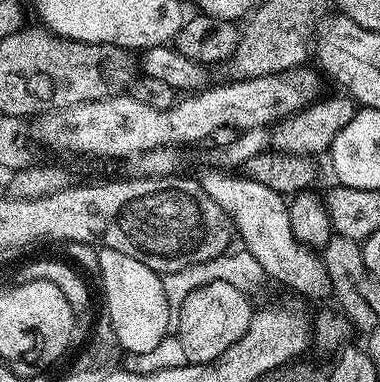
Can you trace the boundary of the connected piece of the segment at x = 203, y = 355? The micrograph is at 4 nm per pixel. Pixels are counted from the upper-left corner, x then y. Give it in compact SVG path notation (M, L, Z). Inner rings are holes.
M231 280L210 282L193 291L179 310L177 337L188 362L208 362L229 348L249 328L253 305Z

